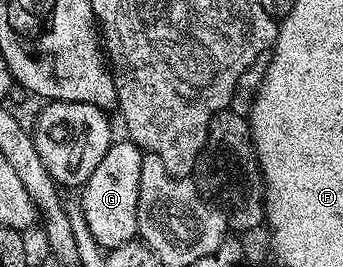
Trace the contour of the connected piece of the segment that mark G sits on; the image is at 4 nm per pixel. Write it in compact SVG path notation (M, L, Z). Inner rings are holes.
M116 139L112 143L105 158L101 158L97 170L89 174L81 189L83 217L93 238L105 250L128 244L130 240L136 239L139 230L137 194L141 190L141 162L144 151L131 139L122 139Z

